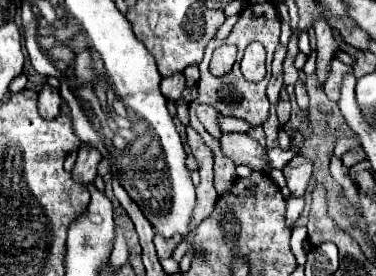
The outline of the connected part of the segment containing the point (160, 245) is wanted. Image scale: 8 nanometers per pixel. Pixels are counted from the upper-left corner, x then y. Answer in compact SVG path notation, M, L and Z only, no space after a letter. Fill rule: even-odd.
M155 235L157 257L159 257L159 259L163 259L163 257L171 257L171 253L173 253L173 249L175 249L177 243L181 243L181 239L177 239L177 235L171 237L171 239L161 239L161 235Z

